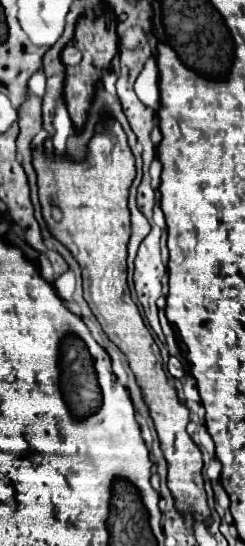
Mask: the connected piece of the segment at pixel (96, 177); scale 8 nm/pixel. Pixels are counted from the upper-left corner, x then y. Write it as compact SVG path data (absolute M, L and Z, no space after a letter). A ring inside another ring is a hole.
M110 120L110 126L104 134L98 132L98 136L94 136L90 140L88 146L88 156L86 162L72 162L68 158L48 158L46 150L34 150L34 168L38 174L38 188L40 188L40 204L42 204L42 216L48 224L50 234L62 242L72 256L76 258L76 262L80 264L82 270L82 280L84 280L84 300L88 302L92 314L96 316L96 320L100 322L102 330L106 332L106 336L120 348L120 352L126 356L130 370L136 376L136 382L142 390L142 398L150 410L150 418L154 420L158 438L160 438L160 448L164 452L164 458L168 462L168 488L174 496L174 504L176 510L180 514L190 514L190 516L198 516L198 520L202 520L206 526L212 522L210 518L210 510L206 506L206 492L204 492L204 480L202 480L202 454L200 448L194 444L194 440L190 438L190 434L186 432L186 426L190 422L190 414L188 408L180 404L174 386L168 384L166 372L162 370L162 360L158 354L158 348L152 340L150 330L146 328L136 304L130 298L130 290L128 290L128 282L126 282L126 248L128 248L128 240L130 240L130 210L128 210L128 194L130 194L130 186L136 178L136 168L134 168L134 156L128 148L126 142L126 134L122 132L122 126L114 120ZM52 200L56 202L56 206L62 210L62 220L56 222L52 218Z

